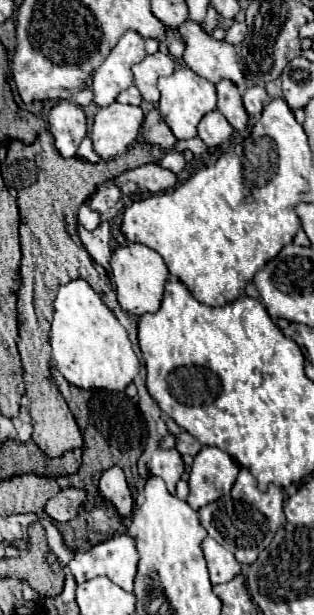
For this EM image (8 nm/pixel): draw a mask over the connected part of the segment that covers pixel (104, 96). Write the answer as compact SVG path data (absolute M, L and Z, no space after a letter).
M128 30L112 48L108 58L94 70L92 78L92 92L94 104L104 108L116 100L116 96L134 84L132 64L140 62L146 56L144 52L144 38Z

